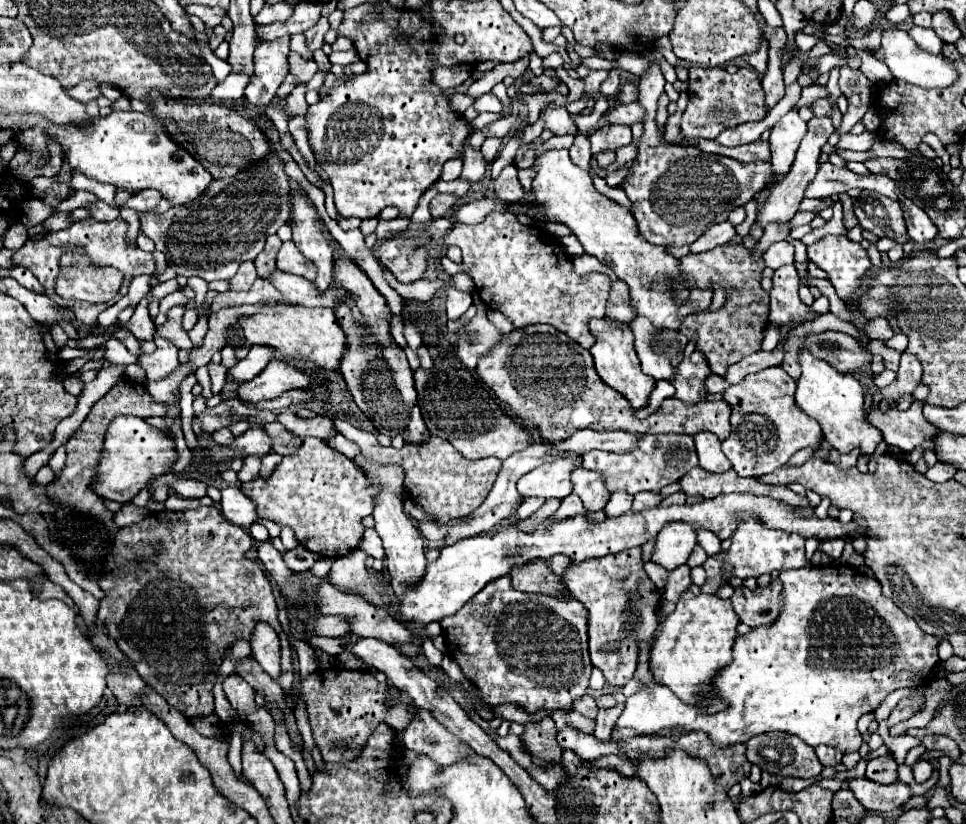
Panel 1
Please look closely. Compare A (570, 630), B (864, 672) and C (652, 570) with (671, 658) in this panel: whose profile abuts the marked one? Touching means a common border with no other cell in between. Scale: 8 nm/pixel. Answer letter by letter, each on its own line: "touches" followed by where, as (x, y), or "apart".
A: apart
B: touches (712, 688)
C: apart

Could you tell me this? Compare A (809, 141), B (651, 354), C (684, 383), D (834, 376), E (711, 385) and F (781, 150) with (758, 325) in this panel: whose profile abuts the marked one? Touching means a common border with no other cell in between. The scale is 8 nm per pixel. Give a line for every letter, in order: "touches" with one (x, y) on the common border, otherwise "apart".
A: touches (776, 222)
B: touches (684, 334)
C: touches (706, 358)
D: apart
E: touches (718, 375)
F: apart

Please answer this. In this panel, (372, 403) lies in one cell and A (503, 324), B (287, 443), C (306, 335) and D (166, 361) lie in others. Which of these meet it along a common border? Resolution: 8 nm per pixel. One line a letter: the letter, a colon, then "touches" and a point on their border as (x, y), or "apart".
A: apart
B: apart
C: touches (345, 337)
D: apart

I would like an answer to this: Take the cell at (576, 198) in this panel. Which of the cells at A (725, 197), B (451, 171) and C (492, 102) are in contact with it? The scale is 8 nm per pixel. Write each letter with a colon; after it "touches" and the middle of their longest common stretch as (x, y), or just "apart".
A: touches (642, 235)
B: apart
C: apart

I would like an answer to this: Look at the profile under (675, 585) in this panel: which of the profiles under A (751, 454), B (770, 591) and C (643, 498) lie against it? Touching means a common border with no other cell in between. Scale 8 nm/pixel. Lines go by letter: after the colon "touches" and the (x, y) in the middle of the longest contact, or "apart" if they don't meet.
A: apart
B: apart
C: apart

